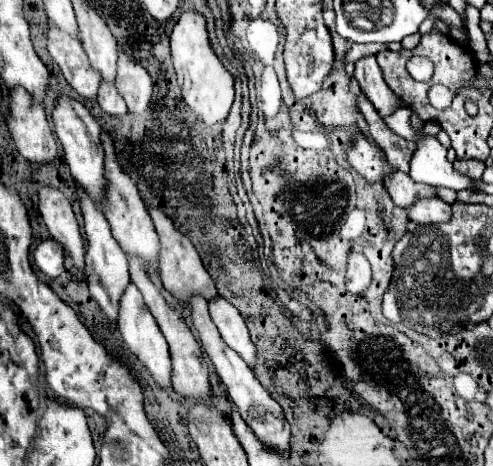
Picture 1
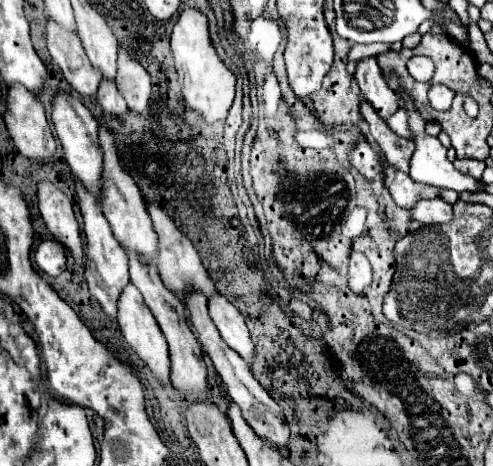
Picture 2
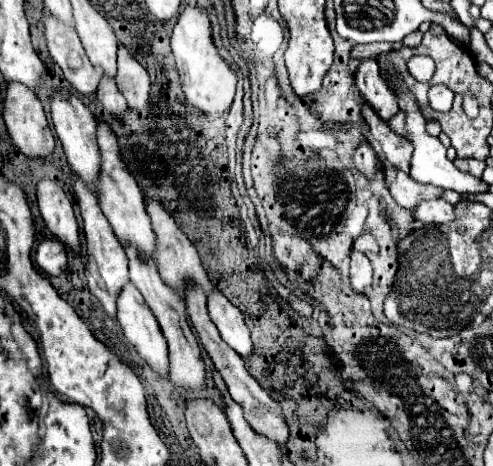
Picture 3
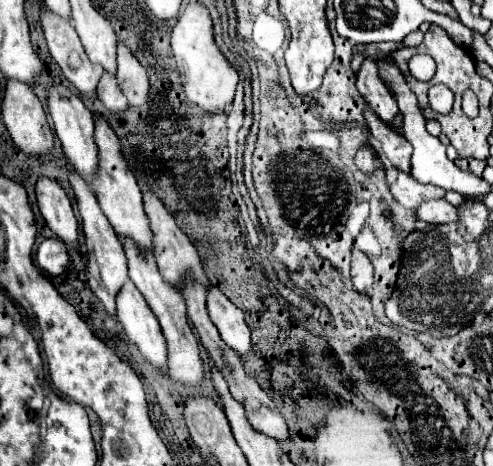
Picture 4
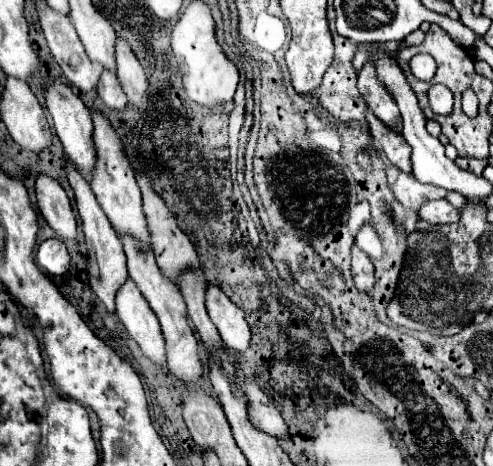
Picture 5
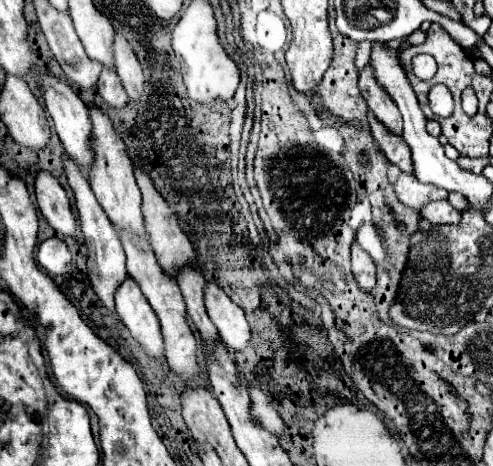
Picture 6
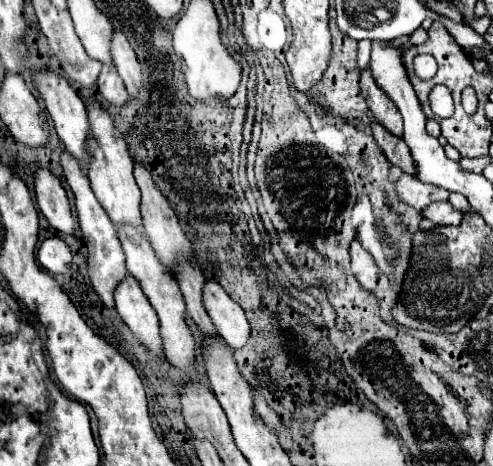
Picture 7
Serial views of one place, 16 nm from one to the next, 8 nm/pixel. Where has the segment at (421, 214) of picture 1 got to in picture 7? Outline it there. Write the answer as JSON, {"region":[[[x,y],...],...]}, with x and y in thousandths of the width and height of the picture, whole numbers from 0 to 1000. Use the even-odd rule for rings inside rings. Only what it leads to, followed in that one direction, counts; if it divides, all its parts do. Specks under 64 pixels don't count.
{"region":[[[909,429],[868,438],[856,451],[856,464],[880,481],[933,481],[933,472],[937,472],[937,455],[917,446],[917,438],[909,438]]]}

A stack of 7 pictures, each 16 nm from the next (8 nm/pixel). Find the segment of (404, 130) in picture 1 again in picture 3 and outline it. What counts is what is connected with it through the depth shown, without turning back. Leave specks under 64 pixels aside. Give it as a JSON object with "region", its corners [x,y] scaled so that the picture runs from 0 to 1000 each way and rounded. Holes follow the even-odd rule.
{"region":[[[807,236],[807,245],[799,245],[791,258],[787,258],[787,270],[811,288],[811,292],[824,292],[824,245],[815,236]]]}

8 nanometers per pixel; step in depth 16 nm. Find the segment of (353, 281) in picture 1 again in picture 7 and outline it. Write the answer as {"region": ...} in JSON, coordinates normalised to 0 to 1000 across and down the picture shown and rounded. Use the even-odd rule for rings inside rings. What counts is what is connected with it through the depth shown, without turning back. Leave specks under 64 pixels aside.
{"region":[[[722,515],[710,528],[710,549],[714,549],[714,584],[722,601],[738,622],[755,622],[767,601],[767,575],[759,554]]]}

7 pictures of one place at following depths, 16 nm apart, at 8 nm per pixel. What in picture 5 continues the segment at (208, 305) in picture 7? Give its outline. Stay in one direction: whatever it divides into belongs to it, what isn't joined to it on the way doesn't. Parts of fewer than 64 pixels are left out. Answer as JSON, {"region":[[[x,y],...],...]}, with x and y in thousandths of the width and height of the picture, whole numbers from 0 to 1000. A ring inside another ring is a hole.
{"region":[[[434,609],[418,622],[418,661],[458,742],[495,760],[507,747],[507,704],[495,687],[495,670]]]}

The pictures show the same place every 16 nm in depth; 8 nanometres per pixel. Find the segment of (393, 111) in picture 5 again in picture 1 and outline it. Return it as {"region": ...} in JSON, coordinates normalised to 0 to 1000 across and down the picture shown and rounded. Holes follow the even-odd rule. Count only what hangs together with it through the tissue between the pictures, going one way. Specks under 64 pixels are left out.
{"region":[[[763,120],[730,124],[718,146],[718,167],[771,249],[787,249],[799,240],[799,215],[807,215],[807,206],[783,185],[771,142],[763,137]]]}

